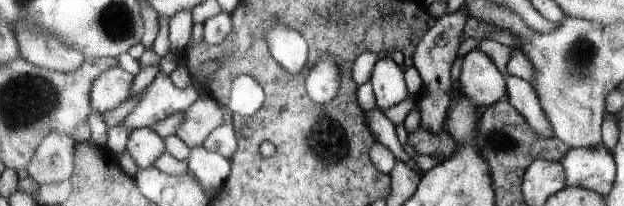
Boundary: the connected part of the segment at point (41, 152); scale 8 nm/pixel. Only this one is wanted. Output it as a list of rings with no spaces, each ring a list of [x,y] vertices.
[[[49,133],[29,165],[30,176],[41,185],[69,181],[74,171],[76,143],[70,136]]]

